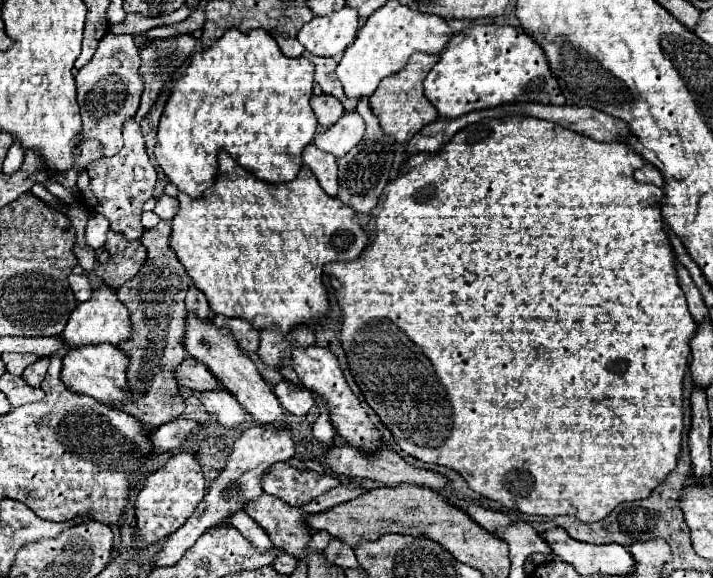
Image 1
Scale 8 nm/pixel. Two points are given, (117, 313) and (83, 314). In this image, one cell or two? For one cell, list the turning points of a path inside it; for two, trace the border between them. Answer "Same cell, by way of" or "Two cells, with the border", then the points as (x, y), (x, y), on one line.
Same cell, by way of (97, 307)

